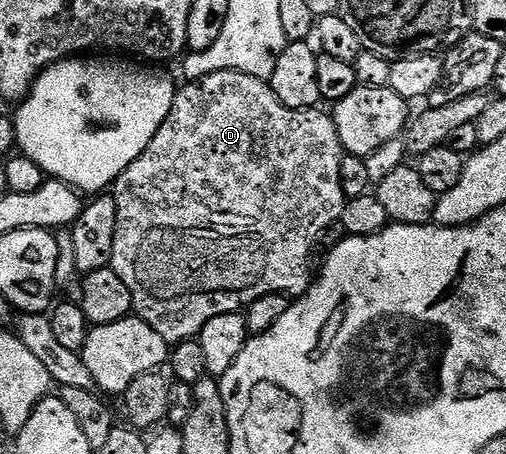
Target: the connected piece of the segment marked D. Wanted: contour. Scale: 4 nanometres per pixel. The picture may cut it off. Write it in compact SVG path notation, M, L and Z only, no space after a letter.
M214 72L208 76L203 76L199 80L193 80L183 85L175 93L175 101L173 102L173 110L169 114L169 118L165 118L165 122L161 126L161 130L157 130L157 134L153 138L153 142L149 142L149 146L145 150L145 154L141 154L141 158L137 158L129 165L125 171L120 174L118 180L113 185L113 195L117 202L117 234L113 238L113 258L110 267L117 274L117 278L121 278L121 282L125 282L125 286L129 286L129 290L133 294L133 312L140 320L144 320L153 330L157 330L157 334L161 334L161 338L169 346L180 344L183 340L194 340L199 335L199 331L205 326L205 322L209 322L209 318L217 318L217 314L229 314L230 312L243 312L253 302L257 302L257 298L261 298L270 292L282 292L291 298L298 298L313 283L313 271L311 272L311 255L317 251L317 245L320 243L322 234L325 229L333 225L343 218L343 208L347 205L349 199L348 193L343 193L343 160L345 161L345 153L343 143L337 134L337 126L334 119L330 115L327 116L320 110L315 108L290 108L285 106L277 98L277 94L273 94L270 83L261 78L253 78L249 74L241 74L240 72Z

